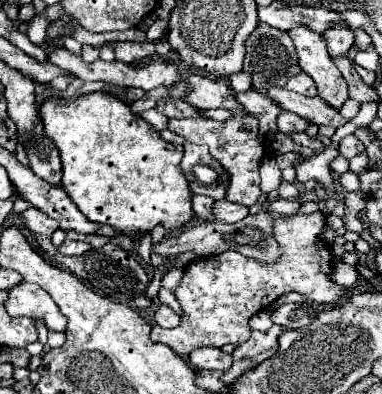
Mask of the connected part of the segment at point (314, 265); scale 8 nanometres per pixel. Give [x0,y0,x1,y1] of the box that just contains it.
[152,211,348,359]

